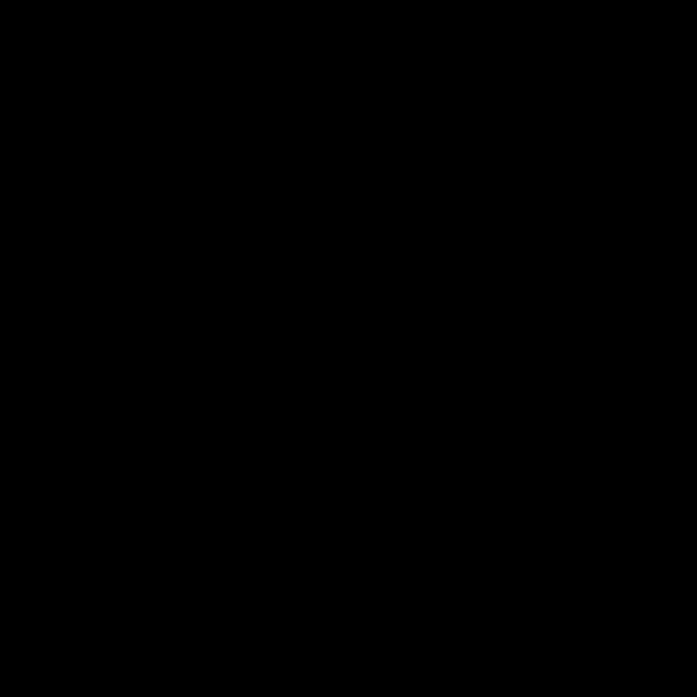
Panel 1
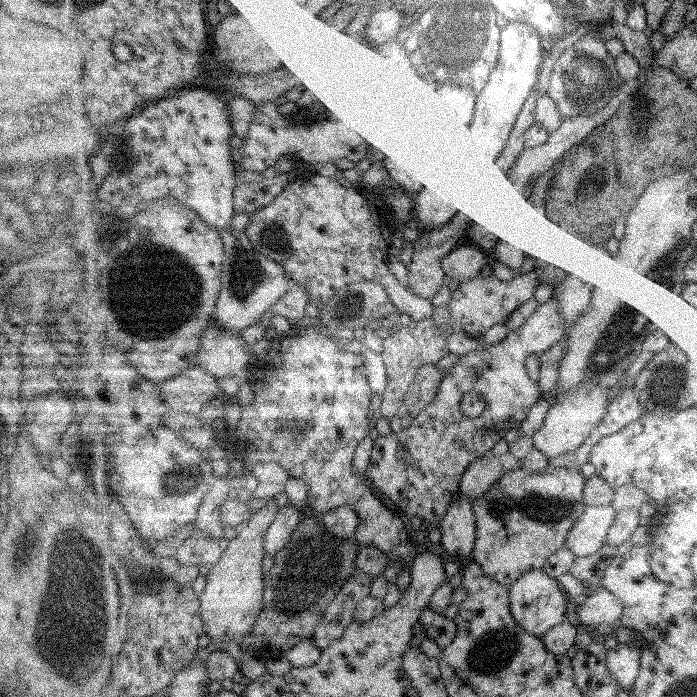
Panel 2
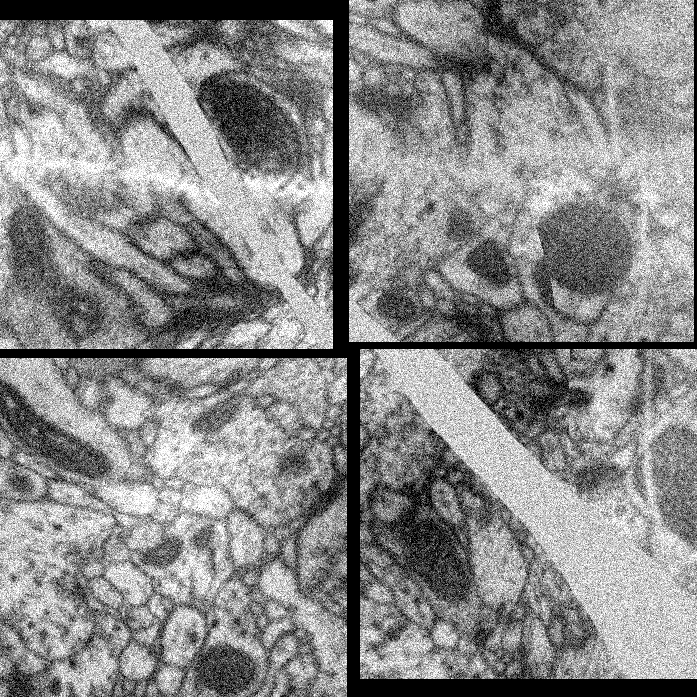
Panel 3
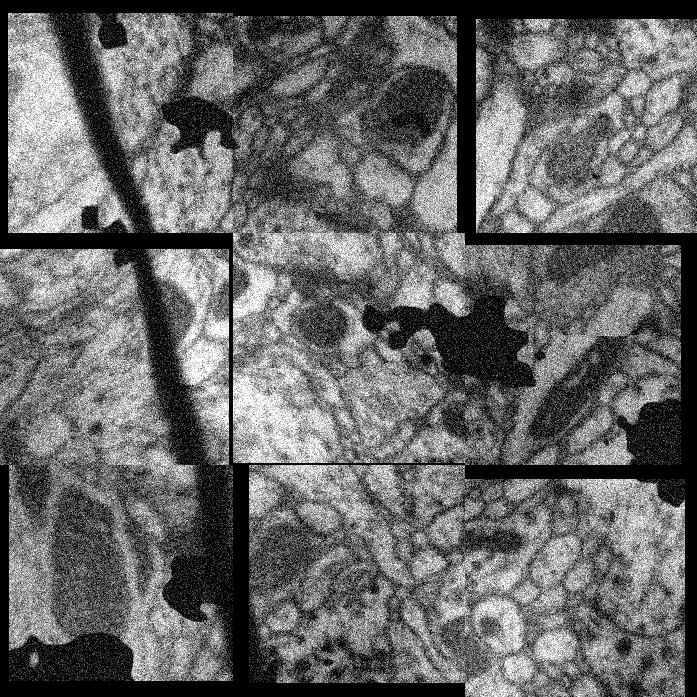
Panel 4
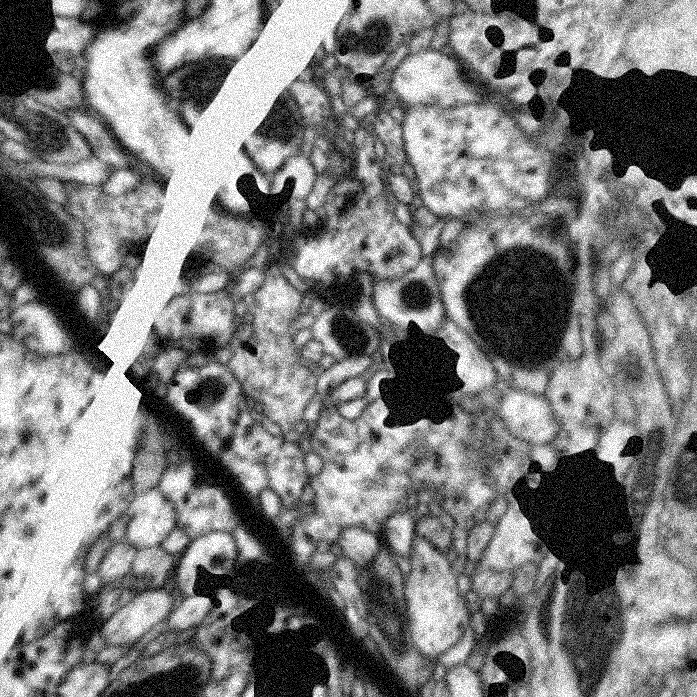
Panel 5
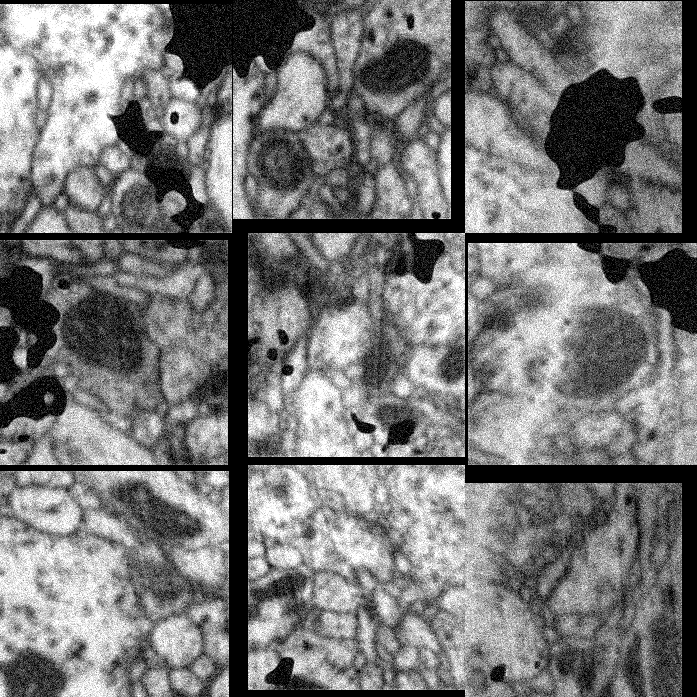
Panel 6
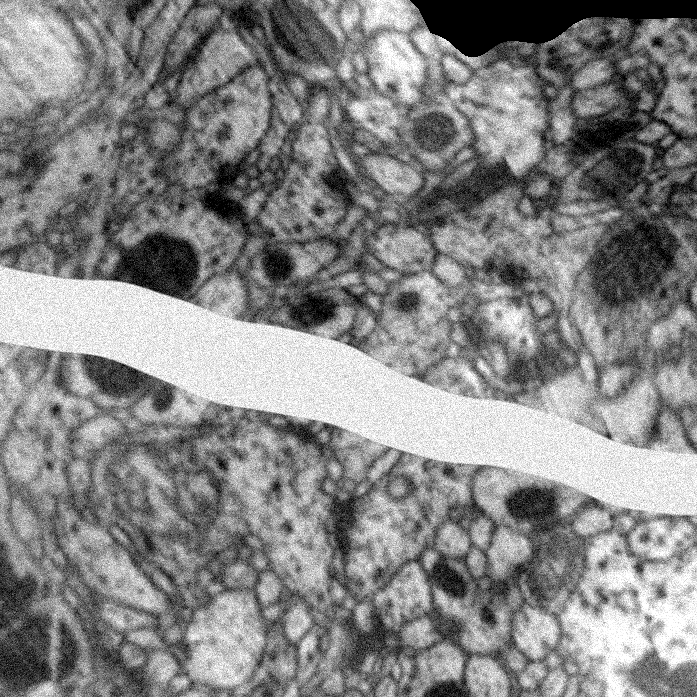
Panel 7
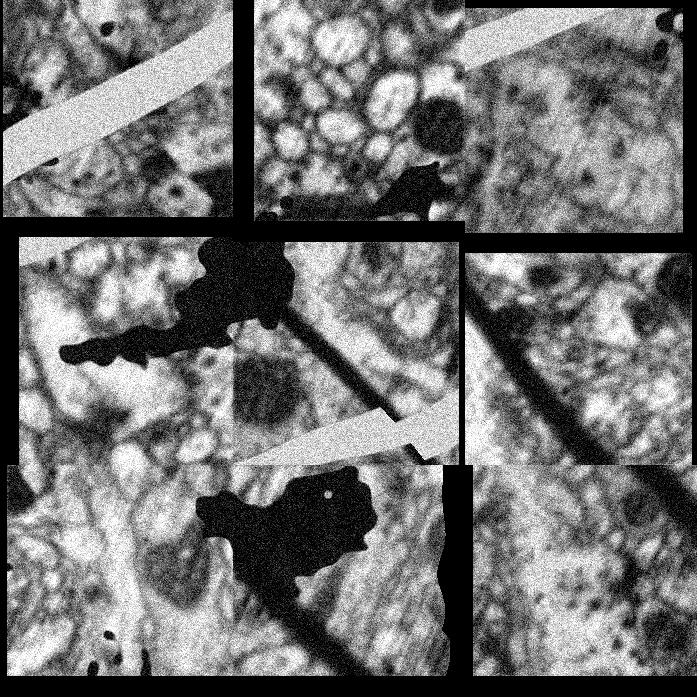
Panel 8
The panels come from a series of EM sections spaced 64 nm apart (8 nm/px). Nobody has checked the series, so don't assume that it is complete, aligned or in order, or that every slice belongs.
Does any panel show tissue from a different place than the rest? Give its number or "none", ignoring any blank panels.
none

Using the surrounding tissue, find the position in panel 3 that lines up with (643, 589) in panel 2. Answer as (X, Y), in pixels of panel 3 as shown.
(96, 653)

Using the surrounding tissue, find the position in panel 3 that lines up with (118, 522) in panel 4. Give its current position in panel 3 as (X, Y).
(646, 451)

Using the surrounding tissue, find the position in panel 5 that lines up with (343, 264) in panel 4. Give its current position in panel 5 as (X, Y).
(324, 276)

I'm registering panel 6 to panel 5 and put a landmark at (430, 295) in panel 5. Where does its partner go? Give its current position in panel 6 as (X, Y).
(473, 376)

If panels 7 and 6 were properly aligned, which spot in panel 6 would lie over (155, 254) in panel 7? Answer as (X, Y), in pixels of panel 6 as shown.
(590, 327)

